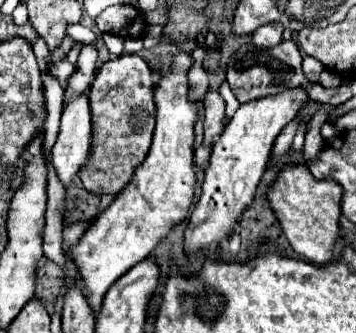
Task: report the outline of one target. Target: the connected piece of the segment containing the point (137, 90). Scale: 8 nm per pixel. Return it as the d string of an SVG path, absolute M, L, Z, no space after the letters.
M123 55L103 63L91 85L91 155L83 163L79 179L91 193L119 193L133 177L135 167L145 159L155 129L153 77L149 65L139 55Z

